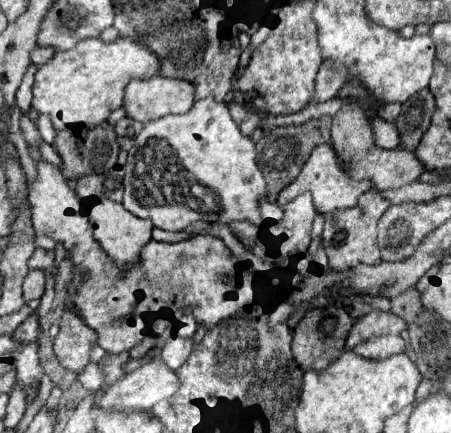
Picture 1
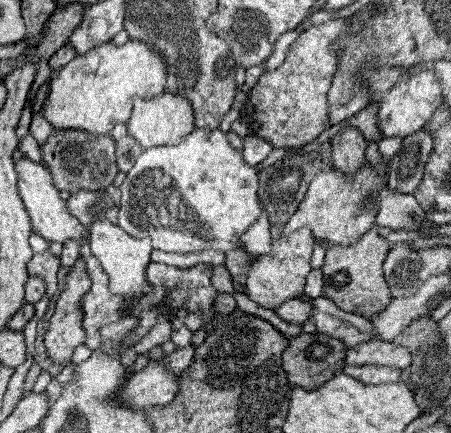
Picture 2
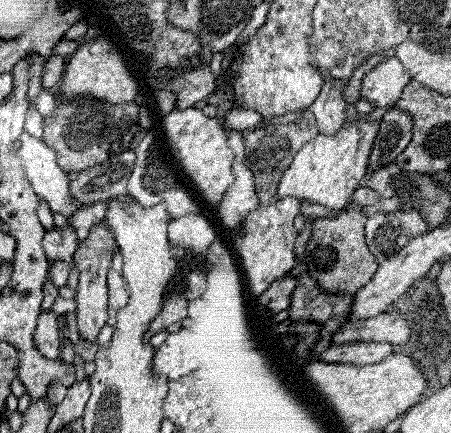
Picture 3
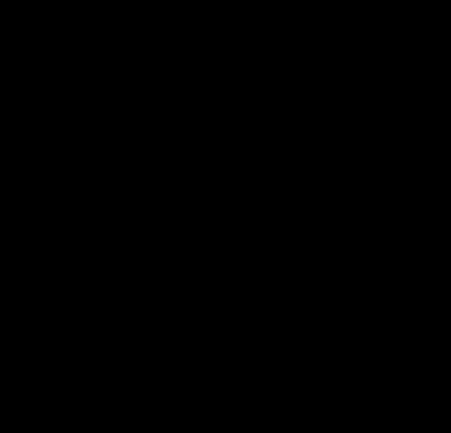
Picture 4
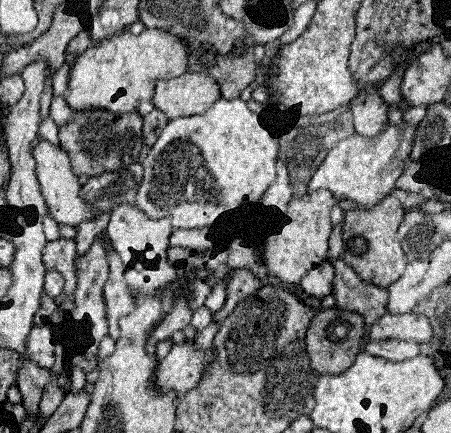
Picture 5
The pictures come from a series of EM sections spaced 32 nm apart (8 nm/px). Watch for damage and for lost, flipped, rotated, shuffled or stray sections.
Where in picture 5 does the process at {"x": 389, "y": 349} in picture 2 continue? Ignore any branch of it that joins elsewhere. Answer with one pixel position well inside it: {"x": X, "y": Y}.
{"x": 413, "y": 327}

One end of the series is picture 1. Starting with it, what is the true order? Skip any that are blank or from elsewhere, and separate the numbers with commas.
1, 2, 5, 3

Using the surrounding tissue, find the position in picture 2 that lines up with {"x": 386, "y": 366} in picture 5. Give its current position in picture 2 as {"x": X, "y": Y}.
{"x": 363, "y": 387}

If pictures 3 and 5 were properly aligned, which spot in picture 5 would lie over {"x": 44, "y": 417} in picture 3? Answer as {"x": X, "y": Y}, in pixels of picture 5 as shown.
{"x": 38, "y": 421}

